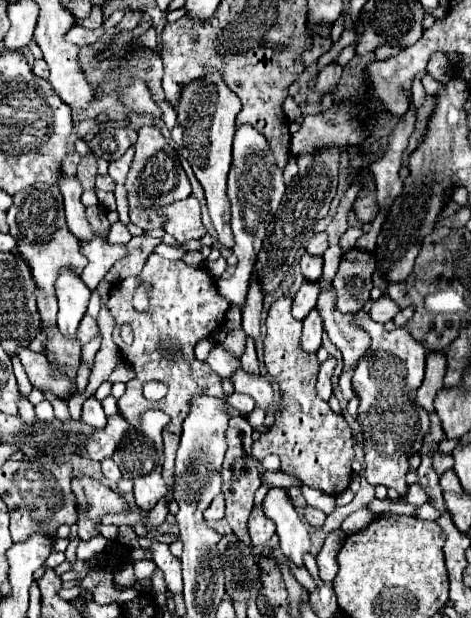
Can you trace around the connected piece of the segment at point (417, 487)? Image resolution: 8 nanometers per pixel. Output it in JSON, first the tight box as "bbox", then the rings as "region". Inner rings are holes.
{"bbox":[400,483,430,505],"region":[[[412,483],[408,495],[404,499],[400,499],[400,501],[412,503],[412,505],[424,505],[424,503],[430,503],[430,497],[426,495],[426,491],[422,491],[422,485],[420,483]]]}

